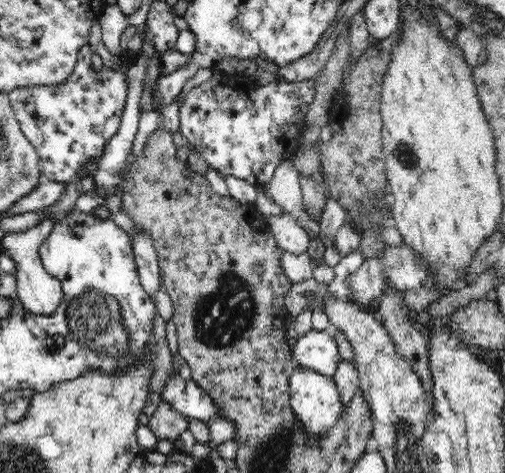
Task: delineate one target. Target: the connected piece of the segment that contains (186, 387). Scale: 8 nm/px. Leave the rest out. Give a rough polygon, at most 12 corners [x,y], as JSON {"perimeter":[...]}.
{"perimeter":[[178,372],[160,392],[174,411],[206,422],[219,408]]}

